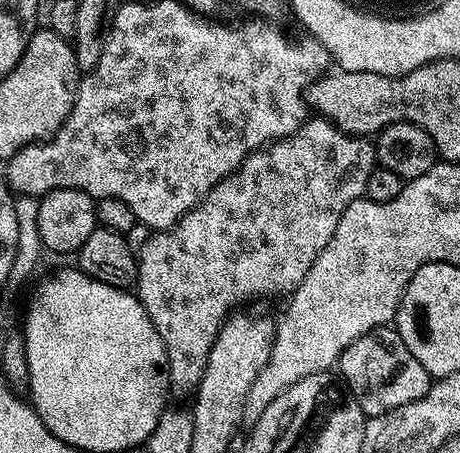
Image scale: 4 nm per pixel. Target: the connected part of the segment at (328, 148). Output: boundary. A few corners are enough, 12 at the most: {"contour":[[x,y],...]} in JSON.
{"contour":[[330,120],[246,156],[137,252],[190,397],[242,304],[283,296],[377,166]]}

